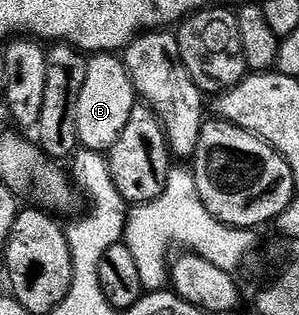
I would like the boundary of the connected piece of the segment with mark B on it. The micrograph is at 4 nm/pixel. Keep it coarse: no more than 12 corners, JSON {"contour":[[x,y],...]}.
{"contour":[[87,58],[74,93],[76,140],[107,151],[138,94],[123,60]]}

